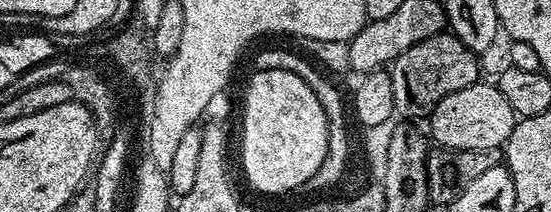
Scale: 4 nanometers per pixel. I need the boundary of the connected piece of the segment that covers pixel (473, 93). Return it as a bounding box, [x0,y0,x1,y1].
[429,81,516,150]

